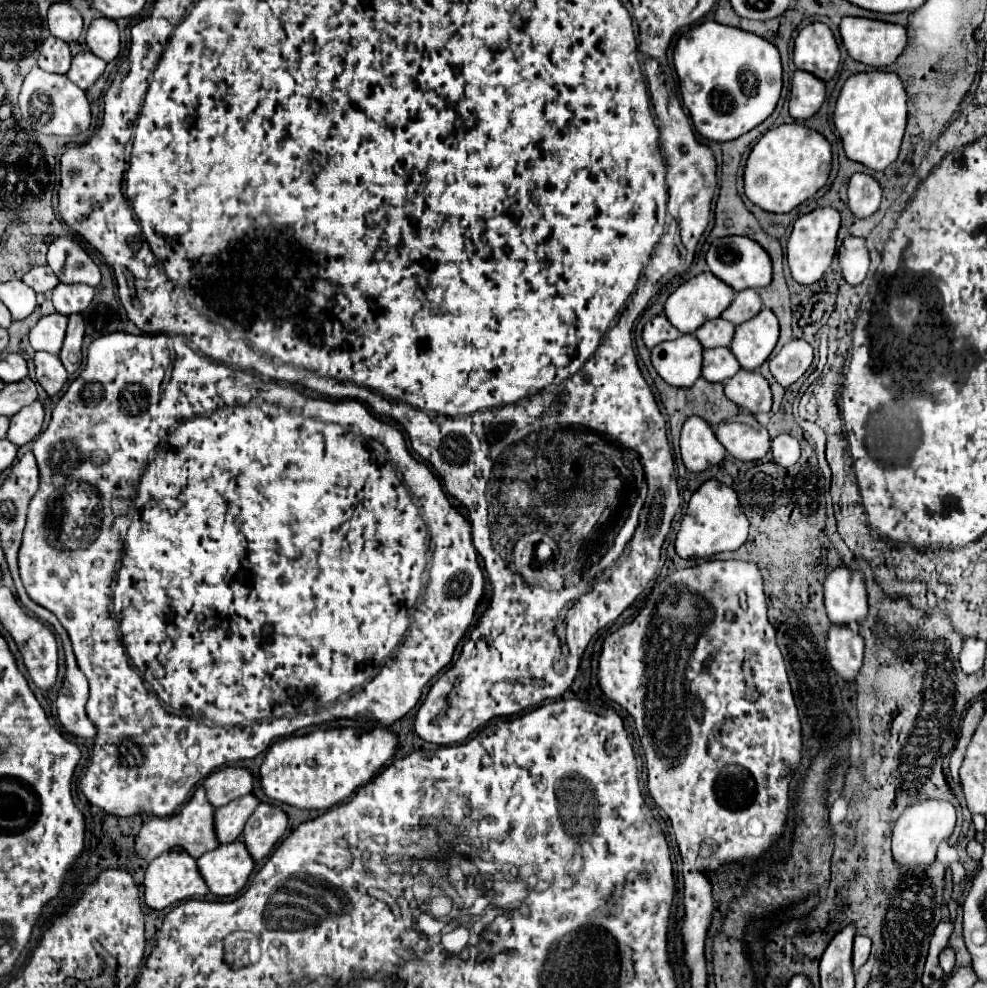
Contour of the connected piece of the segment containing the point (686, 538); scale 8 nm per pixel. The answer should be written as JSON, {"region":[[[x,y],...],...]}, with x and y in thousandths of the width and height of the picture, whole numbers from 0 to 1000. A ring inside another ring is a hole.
{"region":[[[717,486],[701,500],[697,508],[697,516],[691,524],[685,545],[685,561],[689,565],[717,565],[727,559],[748,557],[756,549],[756,545],[758,526],[746,504],[746,498],[740,492],[729,490],[727,486]]]}

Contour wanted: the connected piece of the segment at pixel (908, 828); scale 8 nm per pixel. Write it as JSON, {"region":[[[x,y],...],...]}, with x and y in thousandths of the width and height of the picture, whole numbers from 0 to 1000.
{"region":[[[948,808],[926,812],[908,830],[906,846],[904,846],[906,870],[910,874],[922,877],[922,879],[938,879],[940,874],[946,872],[950,854],[965,844],[967,834],[969,834],[969,820],[967,820],[965,812],[948,810]]]}

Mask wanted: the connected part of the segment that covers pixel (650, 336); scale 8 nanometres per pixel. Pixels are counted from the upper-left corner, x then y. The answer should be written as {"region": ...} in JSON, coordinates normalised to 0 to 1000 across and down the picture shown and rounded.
{"region":[[[667,318],[665,322],[657,324],[655,330],[652,330],[652,336],[650,336],[650,342],[652,342],[652,348],[661,354],[663,350],[667,350],[669,346],[675,346],[675,344],[685,344],[689,340],[689,336],[677,326],[677,322],[673,318]]]}

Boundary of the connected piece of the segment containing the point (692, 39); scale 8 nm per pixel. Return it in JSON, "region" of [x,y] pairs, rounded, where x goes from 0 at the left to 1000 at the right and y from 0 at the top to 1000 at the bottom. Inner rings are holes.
{"region":[[[723,20],[701,26],[687,38],[683,47],[683,69],[703,130],[711,140],[721,144],[746,142],[772,126],[784,113],[792,91],[788,49],[770,36]]]}

